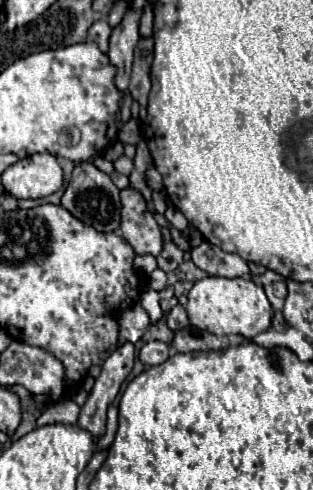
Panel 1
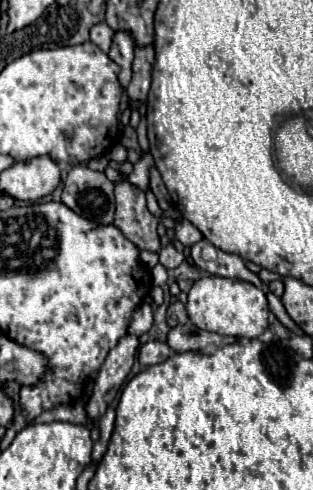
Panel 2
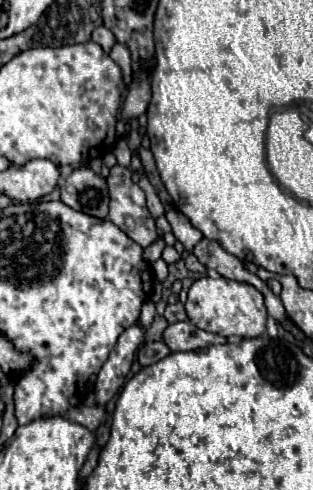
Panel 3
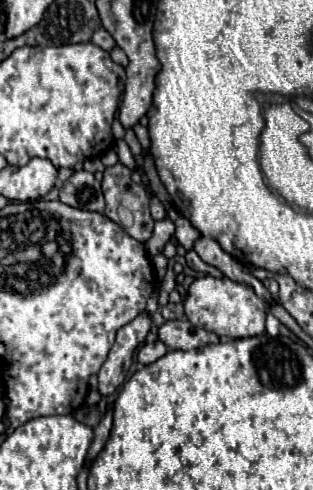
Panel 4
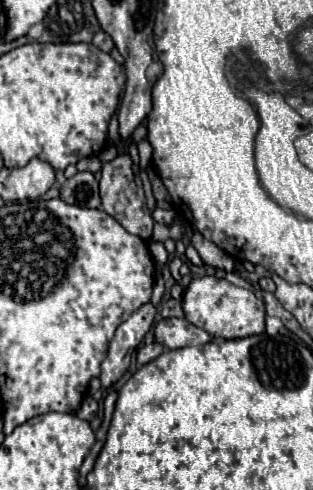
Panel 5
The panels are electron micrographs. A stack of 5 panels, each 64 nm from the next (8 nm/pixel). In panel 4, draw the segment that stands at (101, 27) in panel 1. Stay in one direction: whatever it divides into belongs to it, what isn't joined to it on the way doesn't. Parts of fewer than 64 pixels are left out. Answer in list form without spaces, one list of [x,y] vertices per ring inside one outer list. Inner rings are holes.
[[[100,28],[100,30],[96,30],[94,32],[94,38],[92,38],[92,42],[96,44],[96,46],[100,46],[100,48],[104,48],[106,52],[110,52],[114,46],[116,46],[116,42],[114,42],[114,38],[104,30],[104,28]]]

